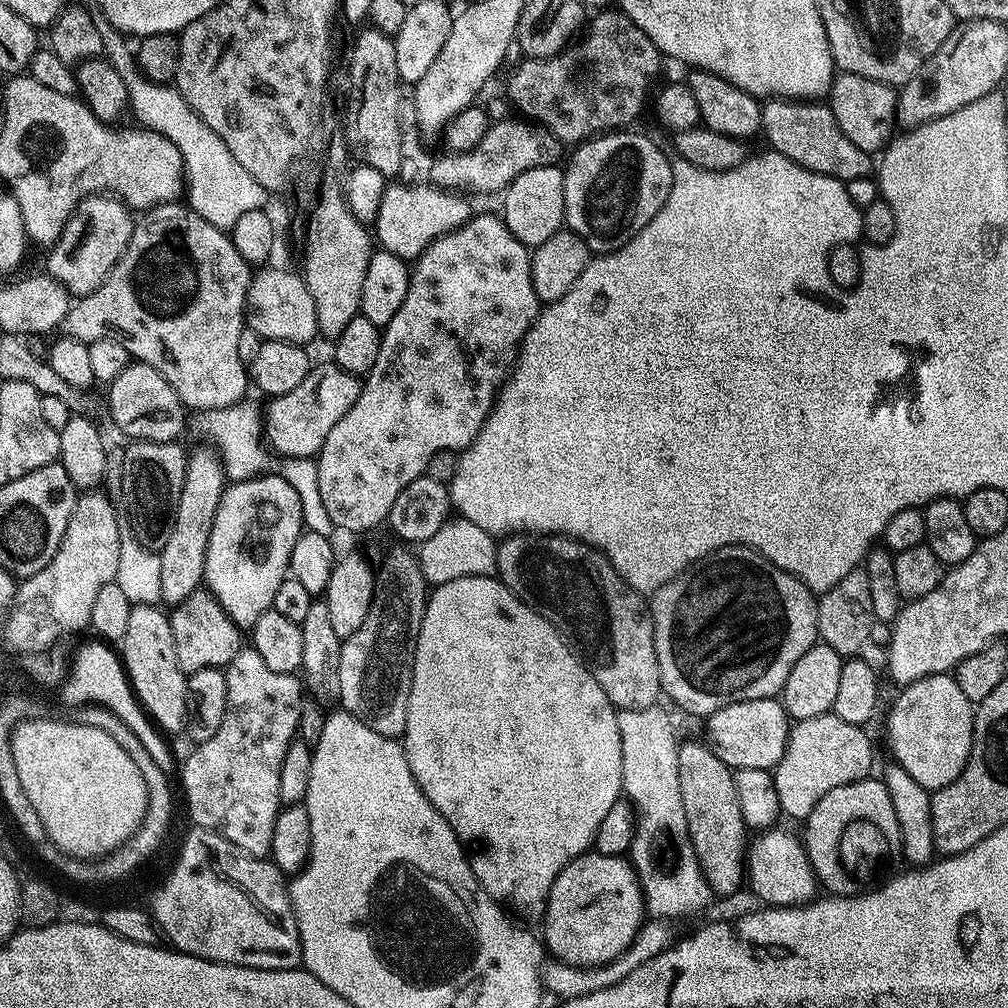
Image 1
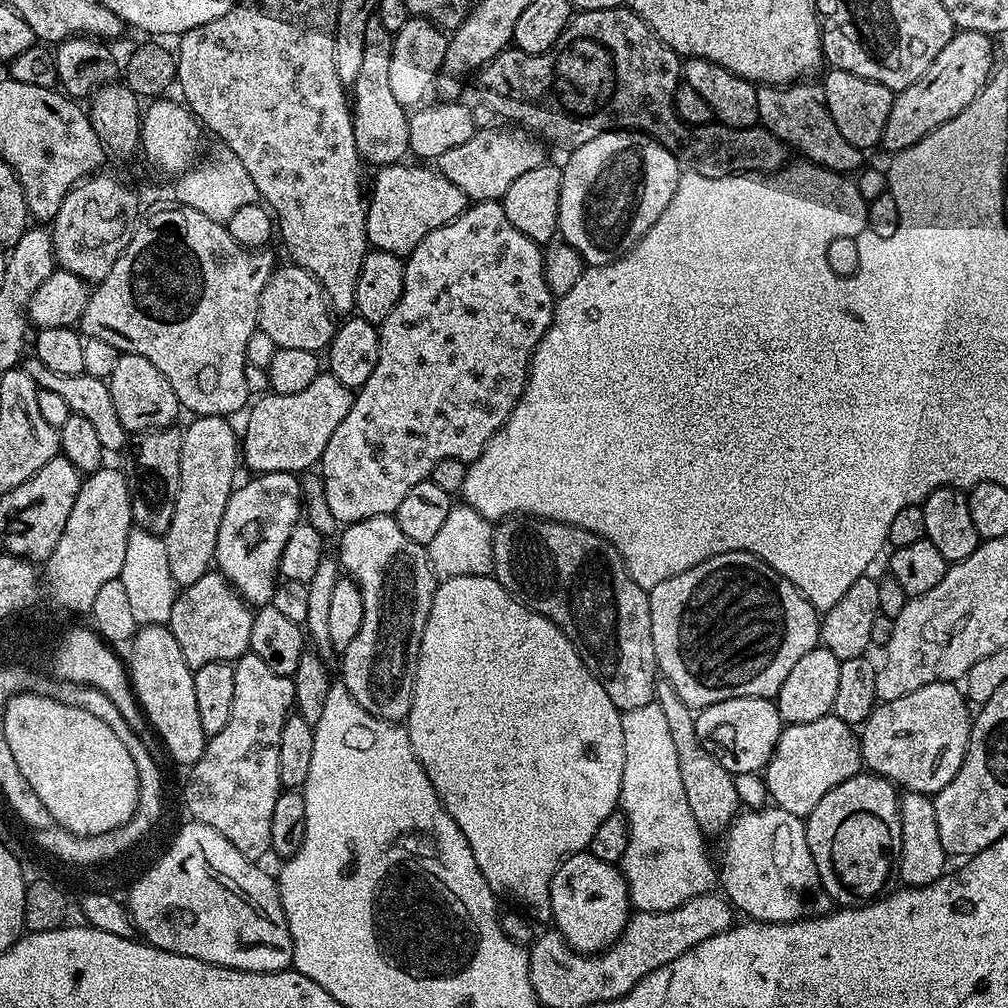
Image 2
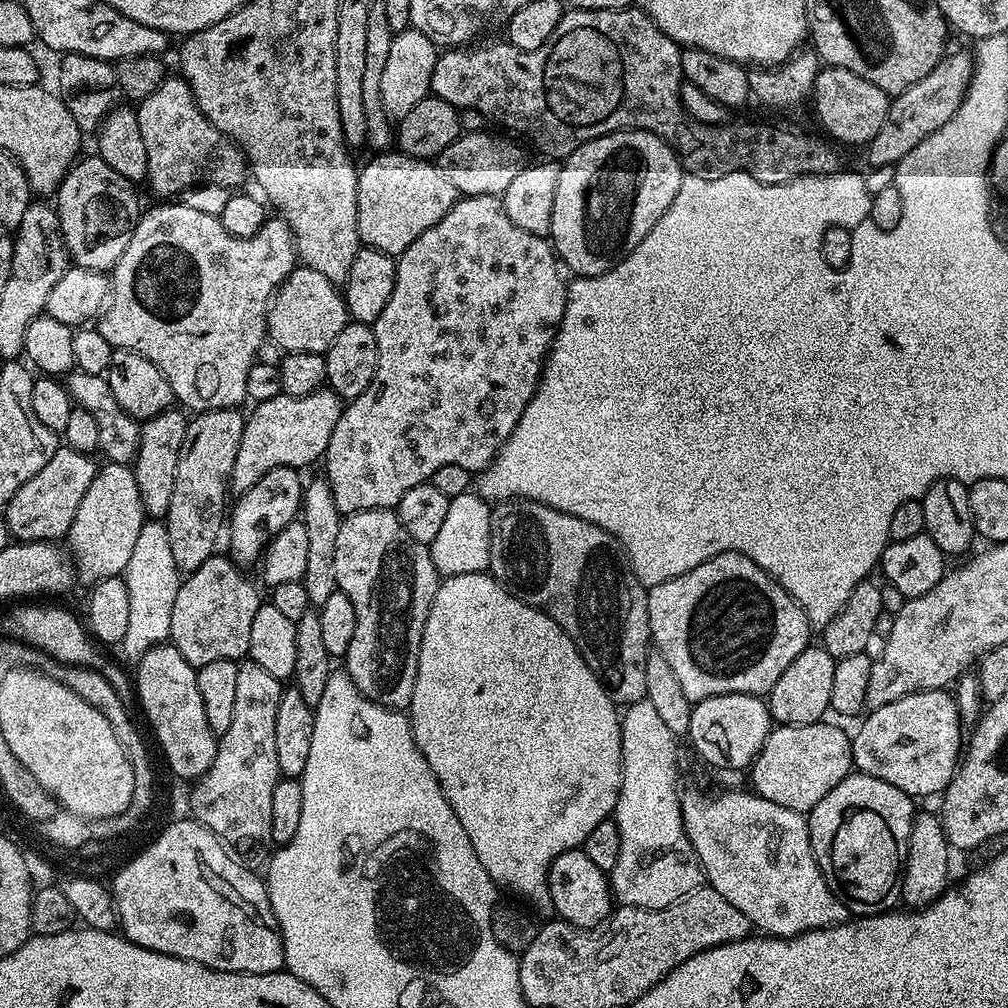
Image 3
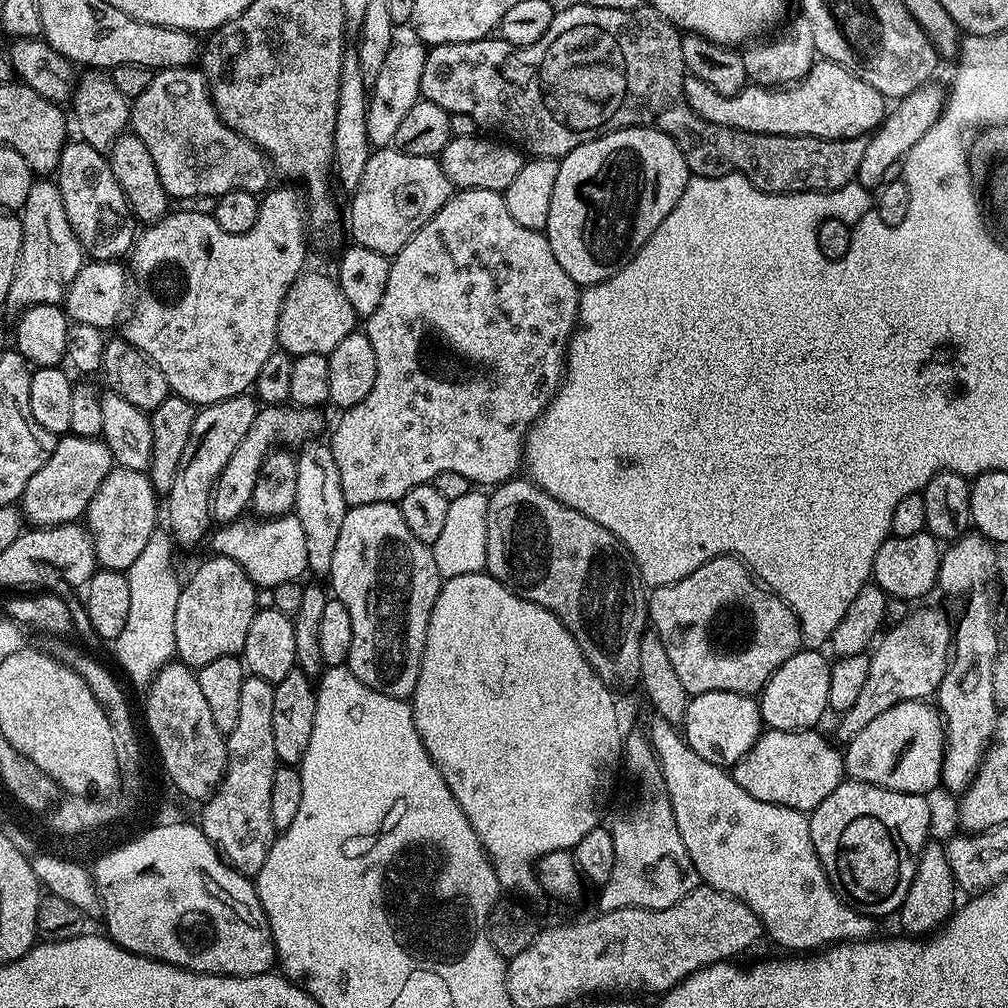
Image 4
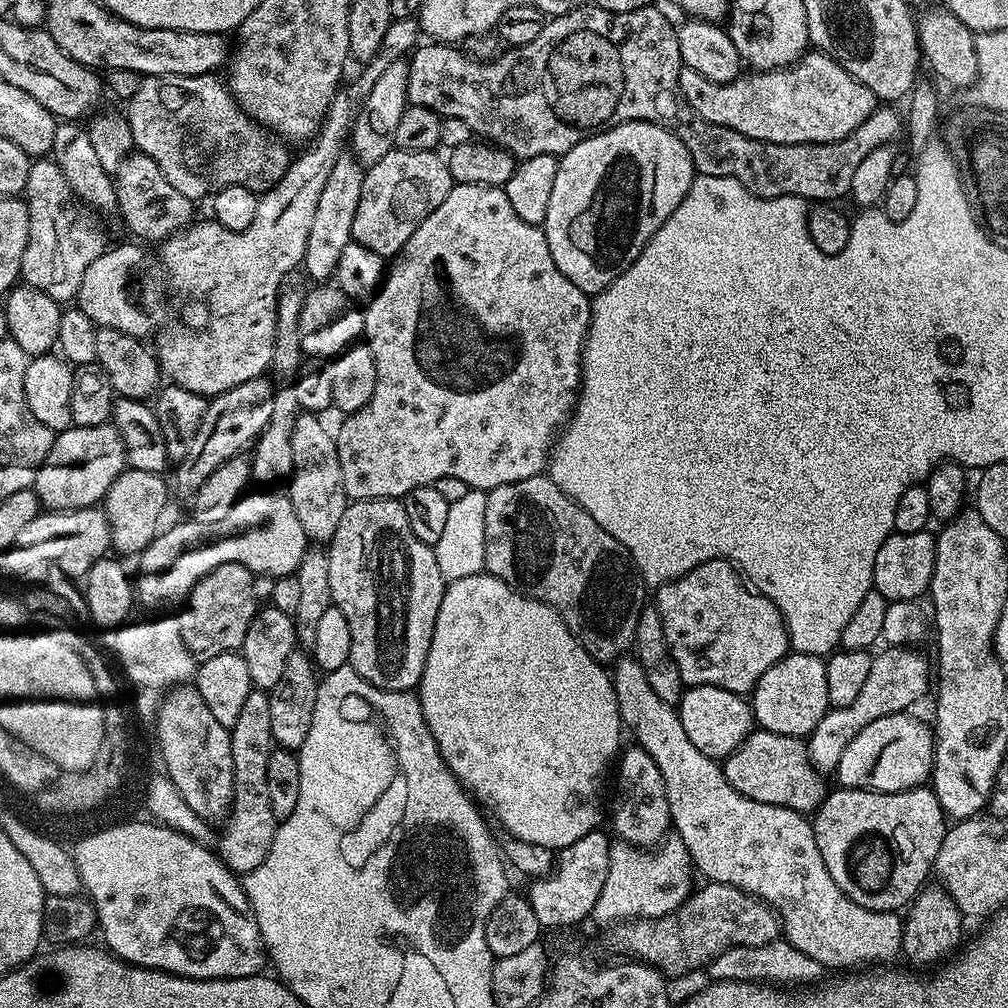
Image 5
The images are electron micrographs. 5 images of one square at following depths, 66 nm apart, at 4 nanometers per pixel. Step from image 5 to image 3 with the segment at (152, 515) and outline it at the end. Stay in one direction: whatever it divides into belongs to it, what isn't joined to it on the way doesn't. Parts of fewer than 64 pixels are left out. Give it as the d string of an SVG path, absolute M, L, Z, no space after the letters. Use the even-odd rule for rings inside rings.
M101 463L97 467L94 482L90 482L90 490L86 490L78 506L78 514L74 514L74 522L66 537L79 579L81 576L87 582L95 582L124 573L145 523L142 498L131 467Z

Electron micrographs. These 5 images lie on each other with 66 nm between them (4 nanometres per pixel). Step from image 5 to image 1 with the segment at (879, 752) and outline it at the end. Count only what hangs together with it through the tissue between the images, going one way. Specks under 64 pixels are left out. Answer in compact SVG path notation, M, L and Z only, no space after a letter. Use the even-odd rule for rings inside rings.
M941 674L939 676L927 676L921 680L915 680L912 684L903 685L899 689L900 697L892 704L892 709L888 712L888 748L892 751L891 759L895 763L902 766L902 770L906 770L906 774L910 774L910 778L914 778L914 782L918 782L926 789L935 790L937 788L945 788L947 784L952 784L962 774L962 770L968 765L968 755L972 753L972 718L974 715L974 704L966 698L966 694L962 694L962 690L958 687L955 675Z

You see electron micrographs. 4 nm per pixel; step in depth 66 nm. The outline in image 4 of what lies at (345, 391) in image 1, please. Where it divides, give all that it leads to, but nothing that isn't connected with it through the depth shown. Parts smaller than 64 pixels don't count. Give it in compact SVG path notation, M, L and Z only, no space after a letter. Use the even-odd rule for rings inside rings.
M264 406L257 411L250 430L246 430L246 438L238 442L238 450L230 454L230 462L226 462L222 474L218 474L212 488L212 519L217 525L231 524L233 520L241 519L245 515L246 509L252 503L252 492L256 488L260 468L269 452L277 446L300 446L321 435L319 432L324 420L320 414L314 408L295 406Z

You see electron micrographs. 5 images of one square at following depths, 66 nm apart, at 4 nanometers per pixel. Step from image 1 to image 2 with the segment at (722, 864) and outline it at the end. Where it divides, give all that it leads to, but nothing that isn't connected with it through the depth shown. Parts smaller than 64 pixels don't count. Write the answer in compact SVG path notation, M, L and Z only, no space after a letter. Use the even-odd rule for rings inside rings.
M661 679L657 683L654 702L662 706L662 714L666 714L666 722L670 722L670 734L678 750L678 771L682 773L682 786L686 786L686 802L690 802L690 814L694 814L694 822L698 822L701 832L705 834L723 833L736 819L741 807L736 776L728 772L726 766L718 762L718 758L714 758L704 749L696 733L694 709L686 706L682 698L678 698L668 680Z

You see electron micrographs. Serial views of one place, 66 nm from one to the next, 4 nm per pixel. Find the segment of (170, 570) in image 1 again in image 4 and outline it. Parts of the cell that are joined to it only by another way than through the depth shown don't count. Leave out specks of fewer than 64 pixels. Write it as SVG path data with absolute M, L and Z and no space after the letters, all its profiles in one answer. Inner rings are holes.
M248 394L203 405L197 411L194 426L190 426L190 439L186 442L186 450L182 450L178 474L174 474L174 486L170 486L166 493L167 527L177 545L196 544L204 535L204 539L209 535L208 524L213 523L212 488L218 474L222 474L226 462L230 462L230 454L238 450L238 442L246 438L246 430L250 430L257 411L257 401Z

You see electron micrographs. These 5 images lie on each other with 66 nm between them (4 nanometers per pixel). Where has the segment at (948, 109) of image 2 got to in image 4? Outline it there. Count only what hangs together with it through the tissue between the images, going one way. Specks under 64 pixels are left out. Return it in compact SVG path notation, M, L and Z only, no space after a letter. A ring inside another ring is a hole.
M929 82L923 88L902 97L893 107L896 109L893 112L891 109L885 115L879 128L871 133L866 151L862 153L862 162L856 171L856 180L863 188L879 189L884 184L883 172L888 167L901 163L908 151L914 146L914 142L918 142L918 138L922 138L922 134L926 134L926 130L930 130L930 126L934 126L934 122L938 122L944 109L946 92L945 89L935 88L934 85L935 83Z

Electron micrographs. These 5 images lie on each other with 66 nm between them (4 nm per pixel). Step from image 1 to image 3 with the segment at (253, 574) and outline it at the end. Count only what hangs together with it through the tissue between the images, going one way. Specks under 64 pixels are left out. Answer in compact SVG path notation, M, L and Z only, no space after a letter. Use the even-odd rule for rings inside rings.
M272 468L250 490L239 493L236 505L231 505L230 519L226 524L226 540L231 559L237 565L252 564L261 559L268 543L287 524L293 523L301 515L301 500L305 485L300 482L301 473L295 468Z

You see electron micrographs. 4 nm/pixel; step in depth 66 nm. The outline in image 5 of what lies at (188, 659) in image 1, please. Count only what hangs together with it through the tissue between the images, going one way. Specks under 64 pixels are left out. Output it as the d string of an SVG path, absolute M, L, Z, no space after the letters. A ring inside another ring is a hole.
M223 564L196 583L178 612L182 642L186 642L193 656L205 660L214 658L214 654L240 651L246 630L250 630L250 622L258 611L256 584L252 580L254 574L246 566Z

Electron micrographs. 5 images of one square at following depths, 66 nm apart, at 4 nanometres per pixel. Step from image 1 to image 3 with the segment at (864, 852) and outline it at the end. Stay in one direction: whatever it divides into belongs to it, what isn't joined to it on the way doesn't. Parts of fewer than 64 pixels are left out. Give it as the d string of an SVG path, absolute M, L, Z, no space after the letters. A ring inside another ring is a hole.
M853 771L807 813L808 837L814 858L830 890L846 905L849 913L857 917L876 916L895 909L901 903L904 863L908 861L912 823L918 815L916 804L917 801L898 790L898 786L890 786L890 782L882 782L882 778L874 778L864 772Z

